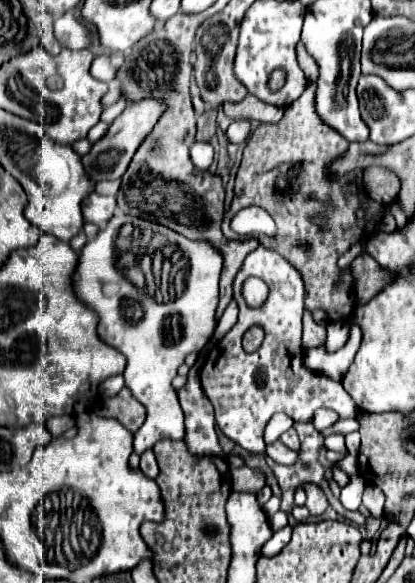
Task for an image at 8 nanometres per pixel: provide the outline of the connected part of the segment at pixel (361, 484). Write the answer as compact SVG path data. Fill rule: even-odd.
M352 475L348 485L342 487L342 495L340 495L340 501L346 509L358 509L360 507L360 501L362 501L362 491L366 487L366 481L362 475Z

